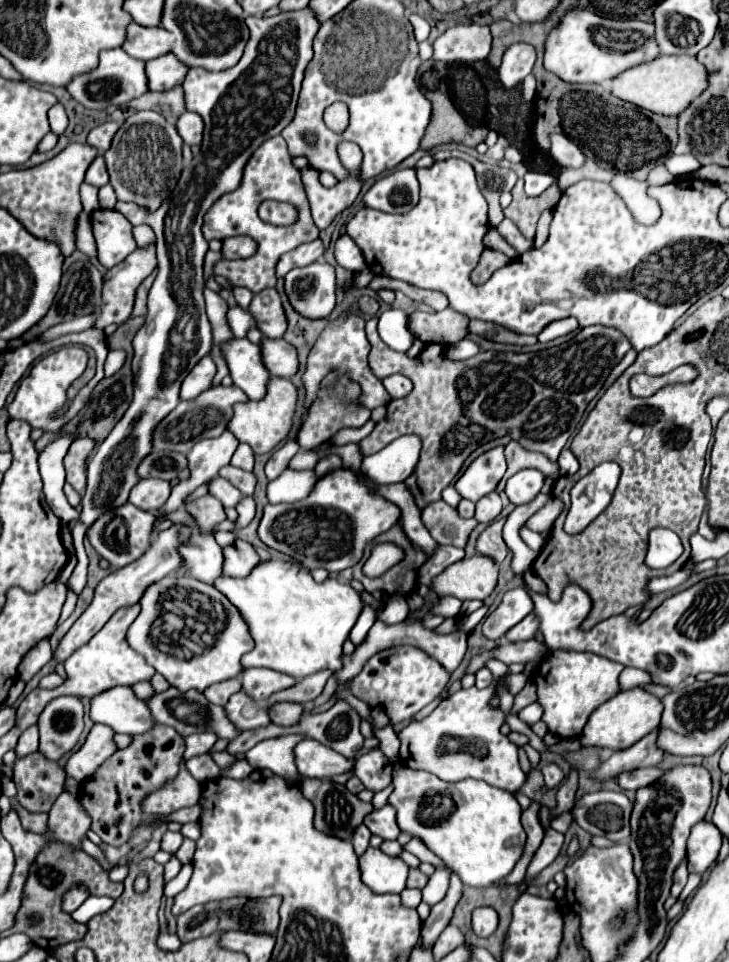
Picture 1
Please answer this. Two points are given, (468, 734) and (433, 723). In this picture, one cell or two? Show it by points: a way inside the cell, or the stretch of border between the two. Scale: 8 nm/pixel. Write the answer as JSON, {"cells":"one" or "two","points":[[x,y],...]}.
{"cells":"one","points":[[450,725]]}

